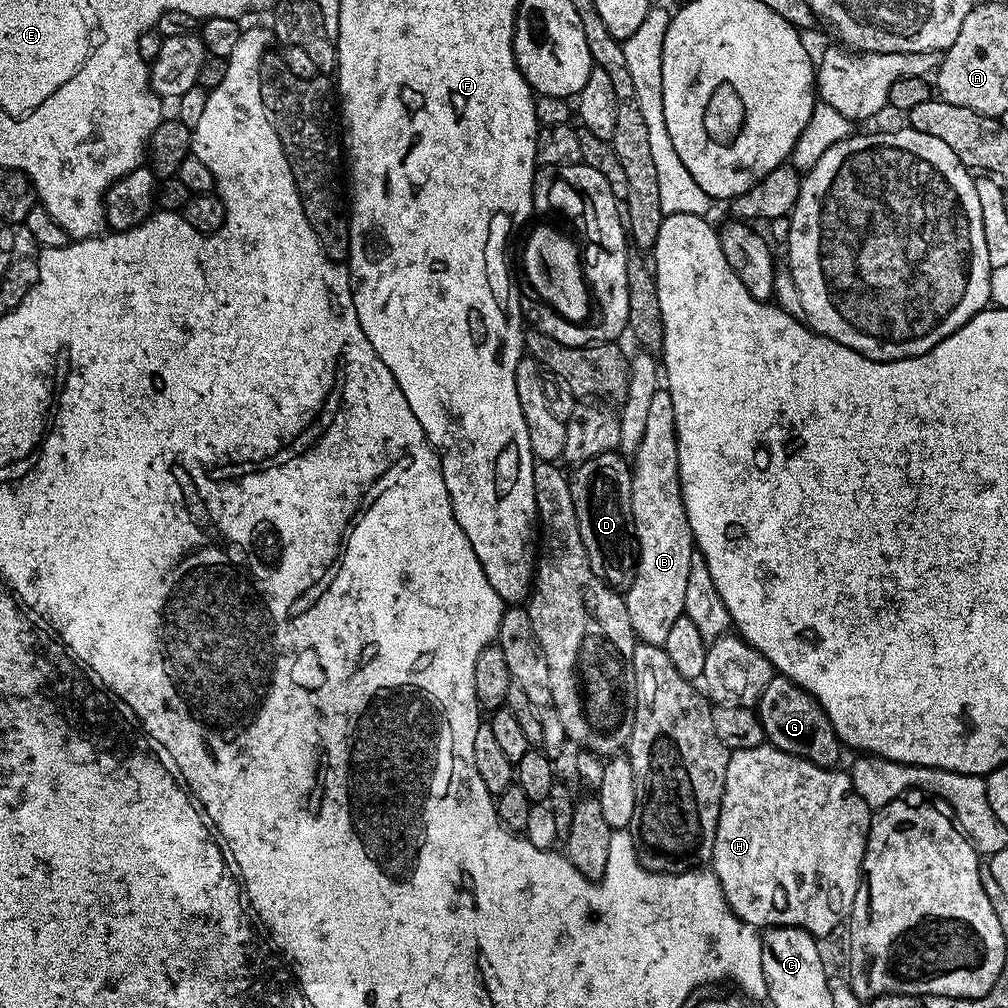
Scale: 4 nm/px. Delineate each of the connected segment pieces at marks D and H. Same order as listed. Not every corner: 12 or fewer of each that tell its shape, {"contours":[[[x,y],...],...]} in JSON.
{"contours":[[[619,451],[570,472],[594,574],[626,590],[636,573],[632,470]],[[729,755],[710,868],[757,930],[851,916],[851,775]]]}

